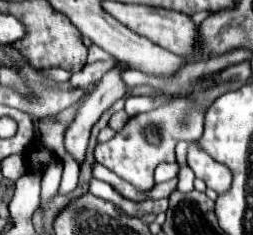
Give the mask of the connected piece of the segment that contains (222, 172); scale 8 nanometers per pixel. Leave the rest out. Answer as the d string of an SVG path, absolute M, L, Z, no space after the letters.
M198 144L190 146L188 152L188 166L194 170L196 178L202 178L208 188L212 188L218 194L224 194L230 190L232 174L226 166L216 162L212 156L208 156L204 150L198 148Z

